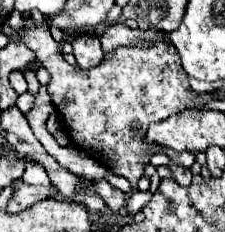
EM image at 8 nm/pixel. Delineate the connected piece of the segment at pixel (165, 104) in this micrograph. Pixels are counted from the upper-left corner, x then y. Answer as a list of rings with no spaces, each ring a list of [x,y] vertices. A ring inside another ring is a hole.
[[[22,20],[18,32],[22,42],[36,52],[38,62],[50,72],[46,88],[72,144],[96,156],[104,166],[110,166],[114,174],[126,176],[136,188],[144,166],[156,148],[160,148],[160,144],[144,142],[148,126],[182,110],[190,110],[200,102],[200,94],[190,88],[188,74],[182,70],[180,56],[176,48],[172,48],[168,34],[158,34],[150,46],[120,46],[108,52],[96,68],[80,70],[62,58],[46,22],[36,24],[34,20]]]

